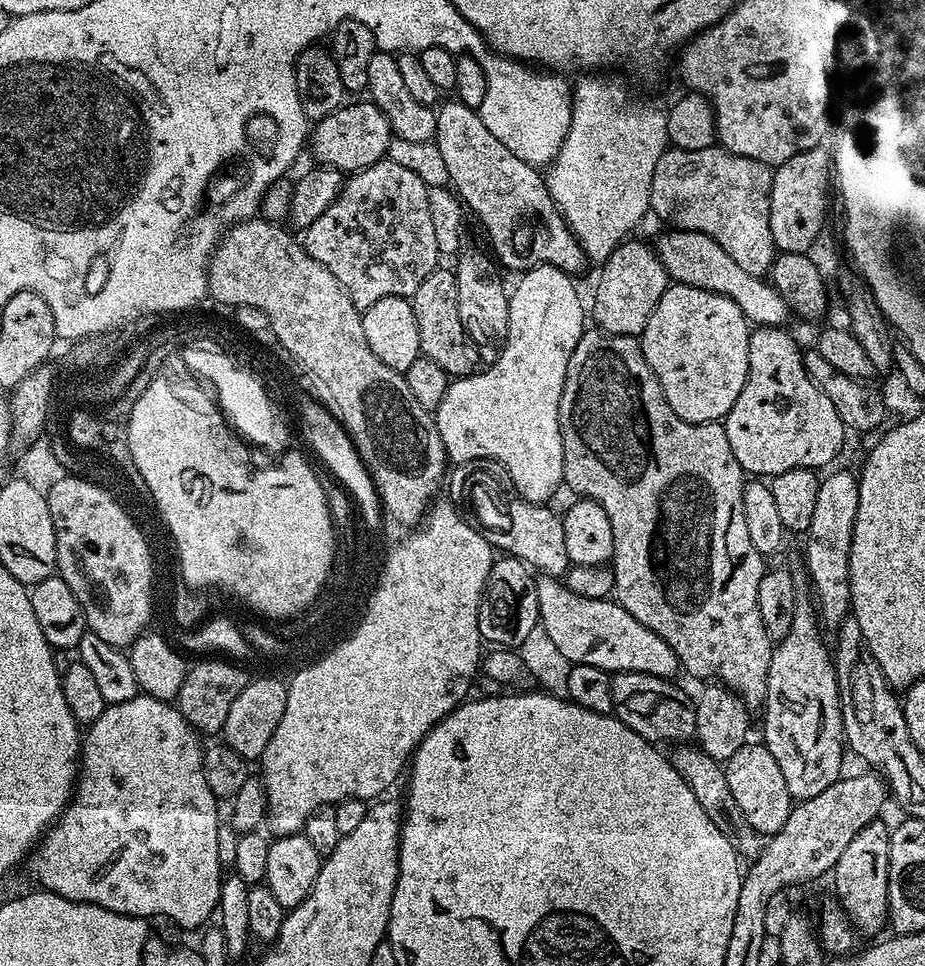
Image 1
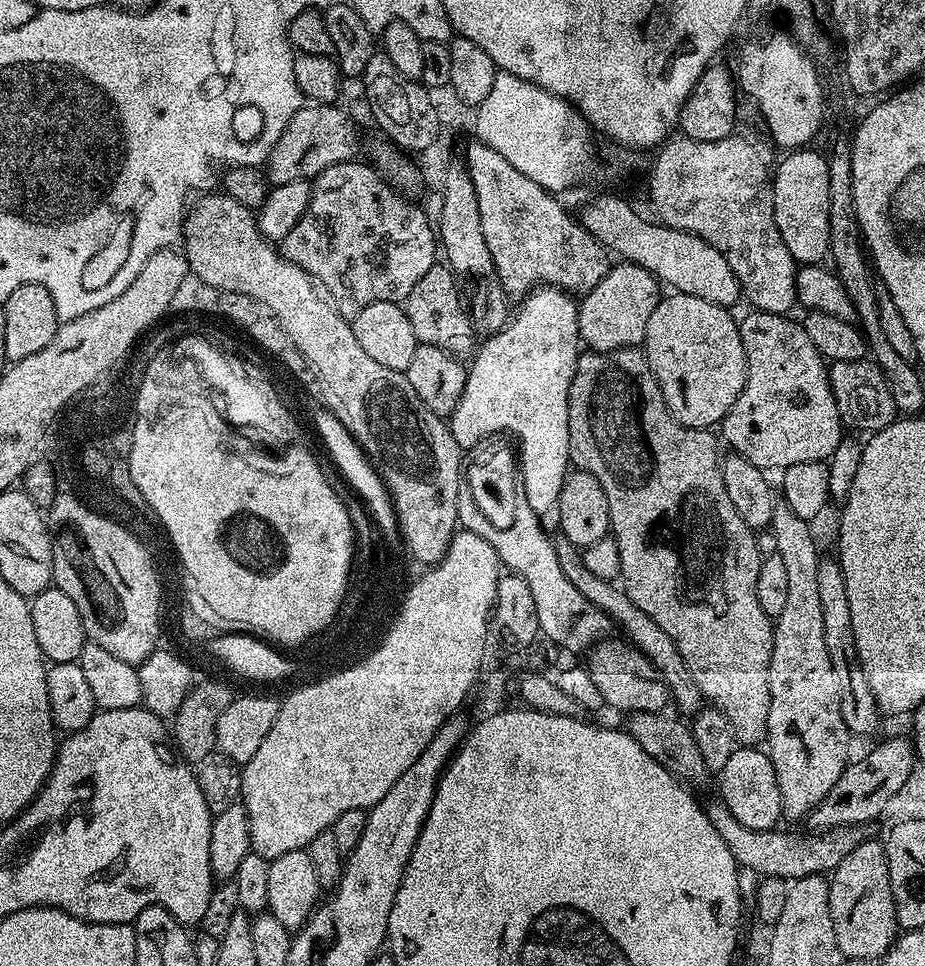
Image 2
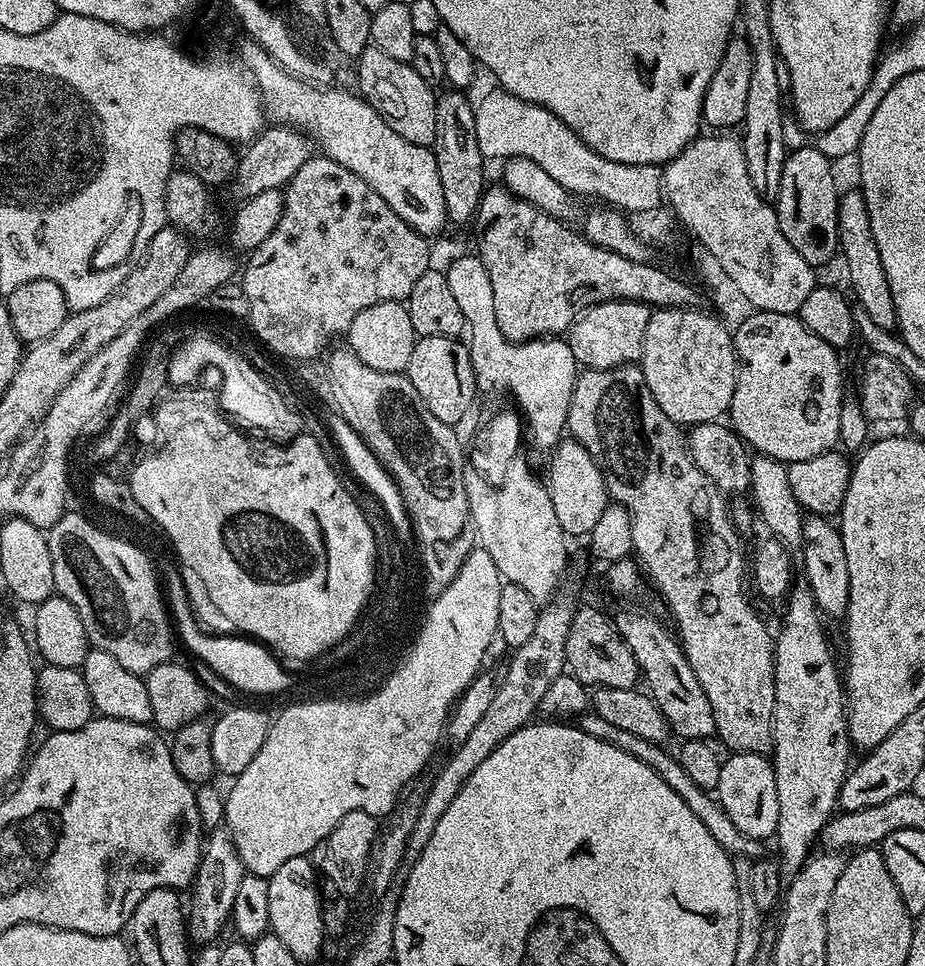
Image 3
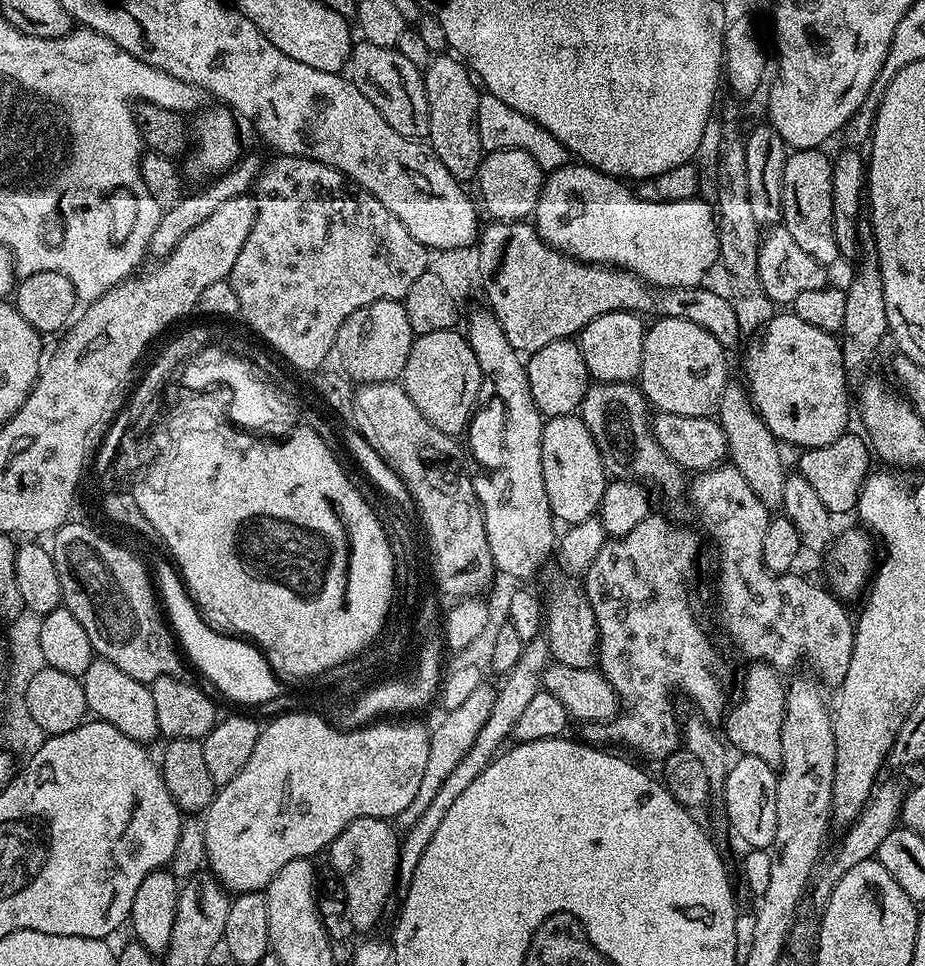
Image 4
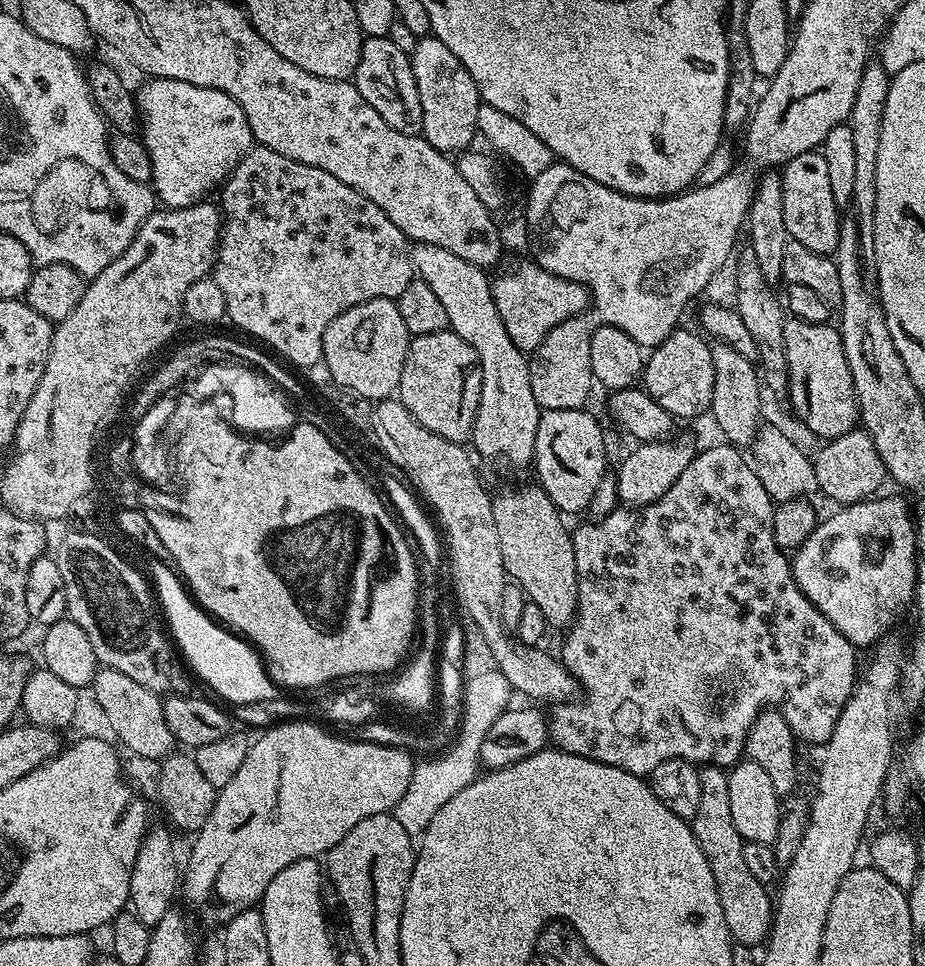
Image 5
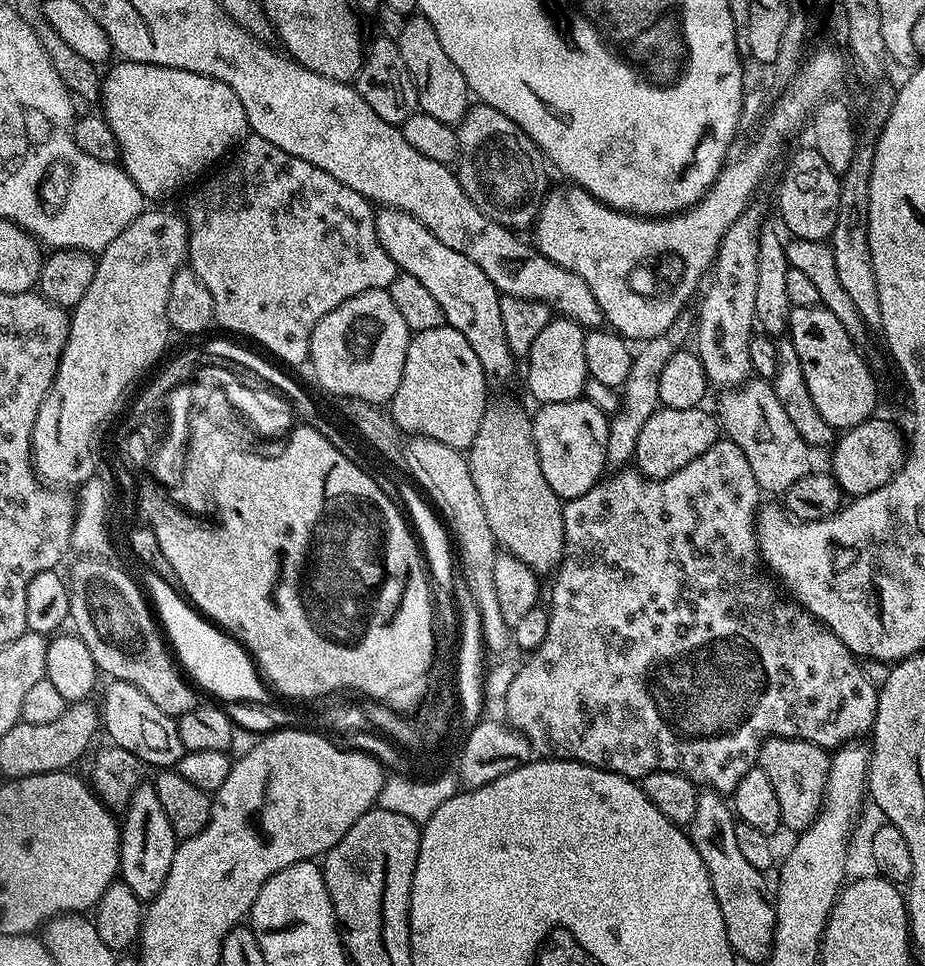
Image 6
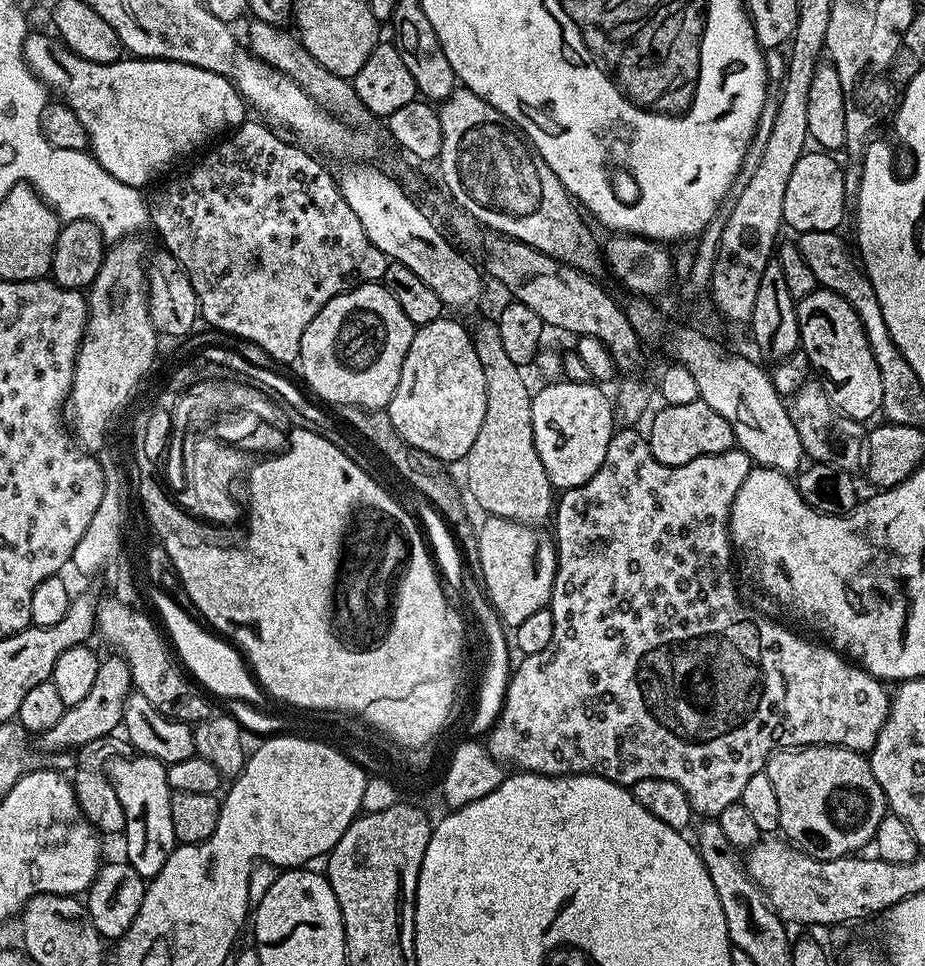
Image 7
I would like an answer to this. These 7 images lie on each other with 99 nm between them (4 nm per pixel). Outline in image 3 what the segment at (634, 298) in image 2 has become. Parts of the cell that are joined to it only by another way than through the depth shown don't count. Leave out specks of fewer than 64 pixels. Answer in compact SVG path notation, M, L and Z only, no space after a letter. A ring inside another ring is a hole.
M611 300L596 304L593 308L587 308L586 311L578 317L568 329L566 339L570 350L574 354L577 365L581 369L597 368L598 370L610 370L623 364L636 364L639 361L644 343L646 342L646 326L650 326L650 318L653 309L642 302L633 300Z

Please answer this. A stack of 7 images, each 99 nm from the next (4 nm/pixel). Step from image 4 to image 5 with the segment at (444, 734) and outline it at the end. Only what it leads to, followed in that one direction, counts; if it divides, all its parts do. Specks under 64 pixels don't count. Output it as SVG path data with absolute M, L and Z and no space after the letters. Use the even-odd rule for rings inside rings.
M497 668L487 671L486 674L475 675L464 681L464 708L460 719L459 735L449 744L446 750L431 758L424 758L412 769L410 786L406 786L406 794L398 798L394 809L394 815L402 825L402 830L413 838L424 835L426 826L434 819L434 814L458 794L458 790L466 790L481 771L480 750L490 726L498 722L502 713L508 711L513 703L514 693L510 682L506 682L506 674L502 674Z

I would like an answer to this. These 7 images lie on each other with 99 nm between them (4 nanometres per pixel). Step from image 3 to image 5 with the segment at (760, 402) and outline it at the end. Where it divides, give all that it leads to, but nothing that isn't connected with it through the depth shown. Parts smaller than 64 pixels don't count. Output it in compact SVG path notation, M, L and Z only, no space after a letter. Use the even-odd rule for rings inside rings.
M788 318L784 322L784 338L788 364L786 400L792 403L797 418L824 442L853 431L858 424L860 407L839 331L831 323L815 324Z

